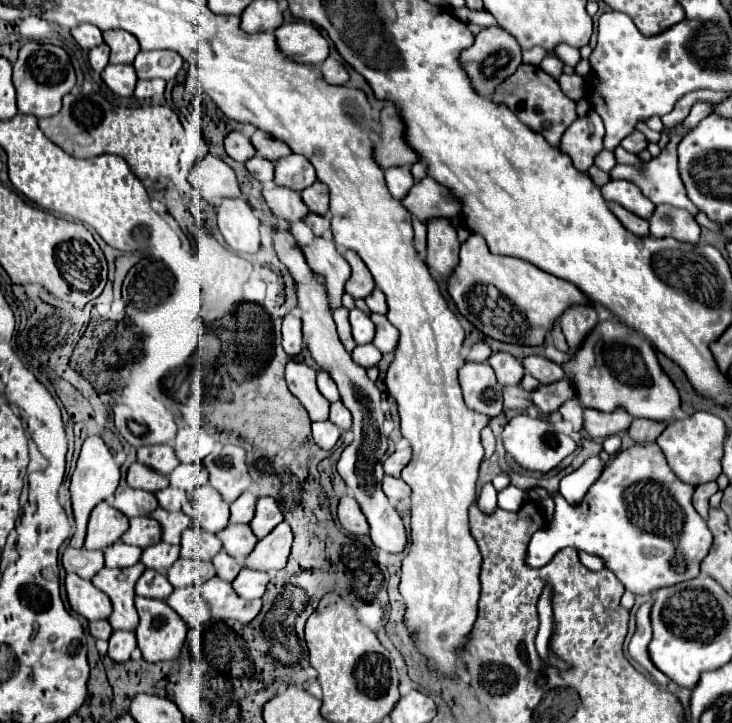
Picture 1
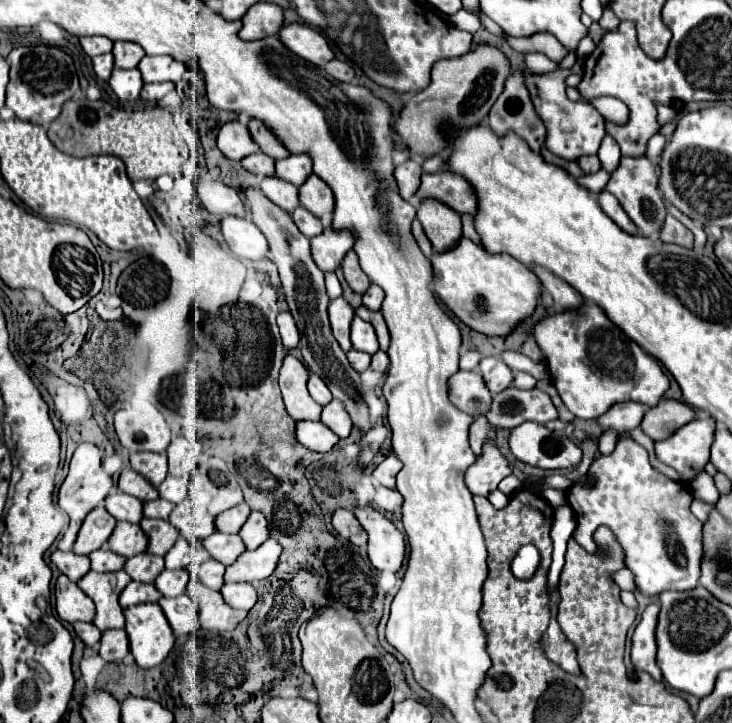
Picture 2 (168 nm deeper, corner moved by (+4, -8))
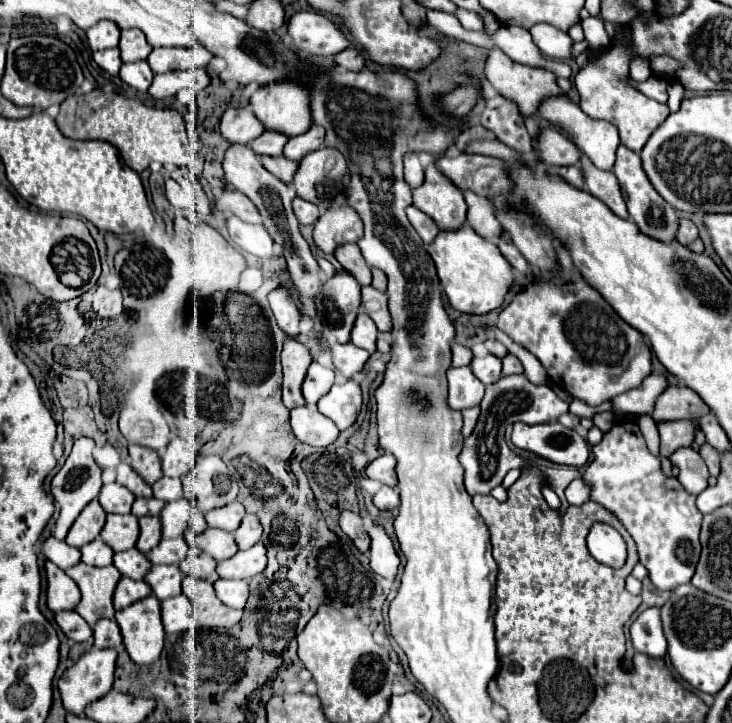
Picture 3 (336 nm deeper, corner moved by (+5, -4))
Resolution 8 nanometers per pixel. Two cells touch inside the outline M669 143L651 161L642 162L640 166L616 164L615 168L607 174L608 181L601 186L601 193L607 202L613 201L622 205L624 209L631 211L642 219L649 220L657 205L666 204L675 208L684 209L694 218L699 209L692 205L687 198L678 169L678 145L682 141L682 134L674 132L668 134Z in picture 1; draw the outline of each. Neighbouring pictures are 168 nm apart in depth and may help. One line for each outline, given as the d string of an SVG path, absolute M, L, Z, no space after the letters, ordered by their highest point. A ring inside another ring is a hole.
M674 132L668 134L669 143L659 153L658 157L654 157L651 161L642 162L640 166L627 165L627 164L616 164L615 168L611 169L611 172L607 174L610 180L625 179L635 183L641 192L654 203L655 206L666 204L675 208L684 209L694 218L698 213L699 209L692 205L692 201L687 198L686 189L684 189L681 177L679 176L678 169L678 145L682 141L682 134Z
M608 179L600 189L603 198L607 202L617 202L624 209L631 211L638 217L642 217L642 219L649 220L655 211L656 206L654 203L631 181Z

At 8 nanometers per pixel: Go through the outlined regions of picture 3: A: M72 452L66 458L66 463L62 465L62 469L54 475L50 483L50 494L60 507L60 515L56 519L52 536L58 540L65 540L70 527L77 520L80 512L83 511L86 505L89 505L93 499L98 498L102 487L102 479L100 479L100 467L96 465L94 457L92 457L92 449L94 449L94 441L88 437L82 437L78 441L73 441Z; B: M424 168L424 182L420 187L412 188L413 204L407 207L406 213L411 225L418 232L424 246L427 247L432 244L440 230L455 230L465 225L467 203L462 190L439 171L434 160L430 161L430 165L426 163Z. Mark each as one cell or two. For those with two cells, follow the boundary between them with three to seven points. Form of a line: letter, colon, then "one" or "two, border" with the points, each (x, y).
A: one
B: two, border (413, 205), (428, 215), (441, 229)

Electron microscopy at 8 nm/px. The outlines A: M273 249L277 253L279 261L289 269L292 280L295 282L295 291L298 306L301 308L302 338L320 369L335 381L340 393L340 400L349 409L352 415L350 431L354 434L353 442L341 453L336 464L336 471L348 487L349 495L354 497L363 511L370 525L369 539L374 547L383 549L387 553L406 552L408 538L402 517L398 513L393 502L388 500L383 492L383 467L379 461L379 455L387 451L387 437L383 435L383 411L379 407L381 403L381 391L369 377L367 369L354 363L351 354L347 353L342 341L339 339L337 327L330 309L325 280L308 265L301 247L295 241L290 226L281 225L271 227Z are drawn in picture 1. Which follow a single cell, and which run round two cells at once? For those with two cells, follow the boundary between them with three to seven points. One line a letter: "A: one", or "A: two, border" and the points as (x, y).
A: one

